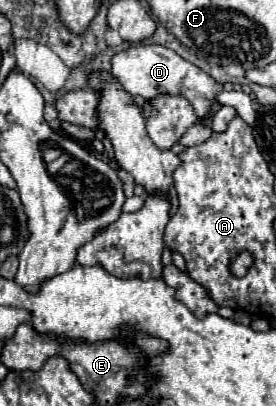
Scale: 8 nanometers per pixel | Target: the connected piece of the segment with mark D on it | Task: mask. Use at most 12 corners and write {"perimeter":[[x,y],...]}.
{"perimeter":[[163,45],[115,53],[133,97],[187,97],[199,117],[223,89]]}

